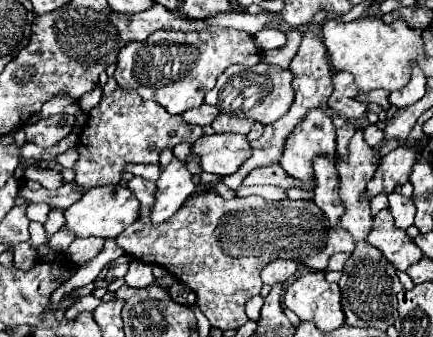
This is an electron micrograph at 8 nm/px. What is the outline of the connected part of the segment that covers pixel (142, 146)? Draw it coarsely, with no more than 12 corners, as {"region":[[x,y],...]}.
{"region":[[135,91],[89,111],[75,183],[117,185],[123,163],[203,135]]}

